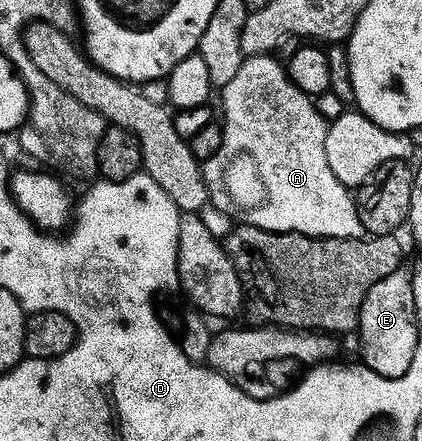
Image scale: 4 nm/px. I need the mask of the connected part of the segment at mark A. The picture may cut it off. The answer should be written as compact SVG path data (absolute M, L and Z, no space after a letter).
M273 54L263 56L245 56L241 61L239 70L235 73L235 78L227 82L220 89L221 92L221 112L225 115L225 122L220 125L222 132L222 145L210 160L203 164L203 177L206 188L209 191L208 203L214 204L219 210L223 210L228 216L236 218L240 223L259 226L263 230L272 232L302 232L308 236L330 236L331 238L362 238L366 235L363 222L359 222L359 214L354 197L350 189L345 188L331 174L331 166L327 166L327 146L325 145L325 130L327 121L319 114L314 97L303 94L295 82L291 82L286 65L277 61L278 57Z

